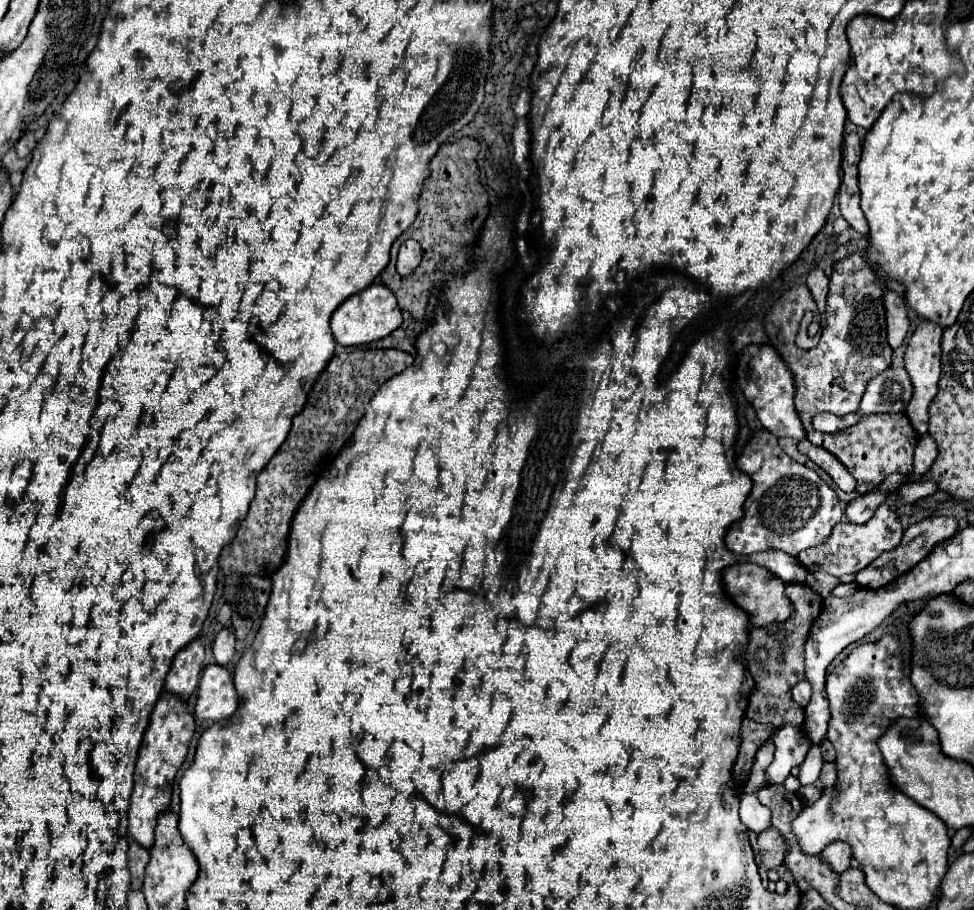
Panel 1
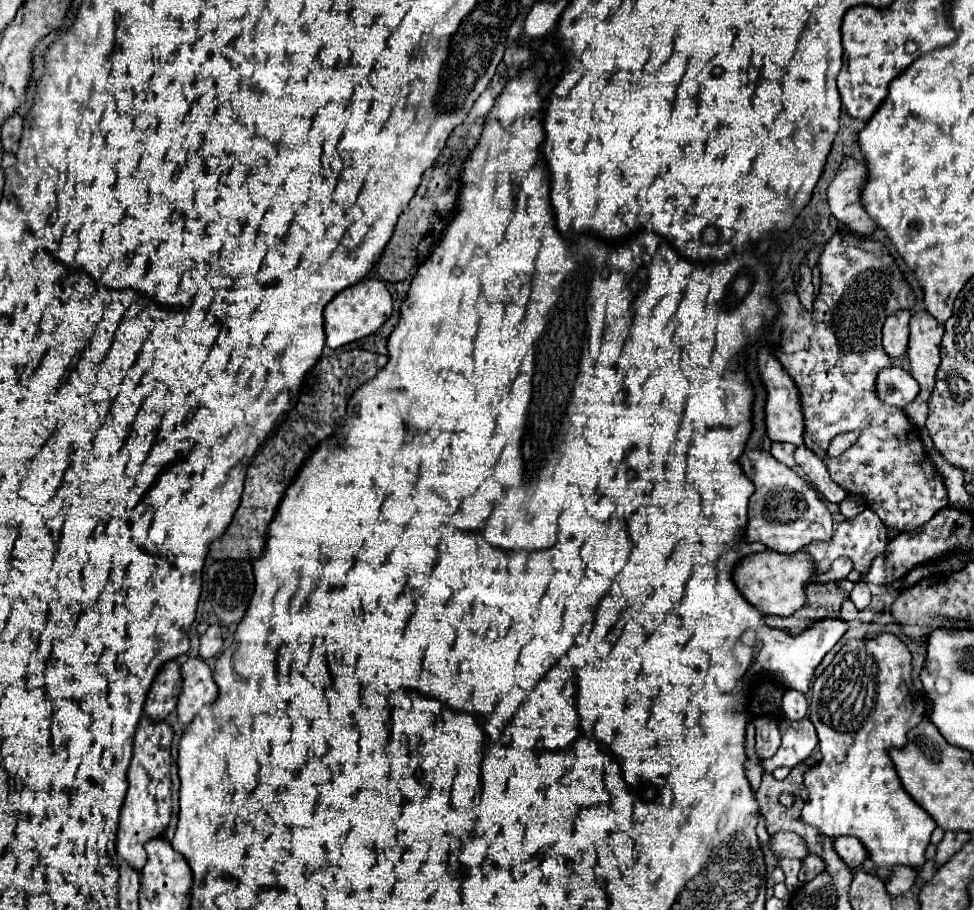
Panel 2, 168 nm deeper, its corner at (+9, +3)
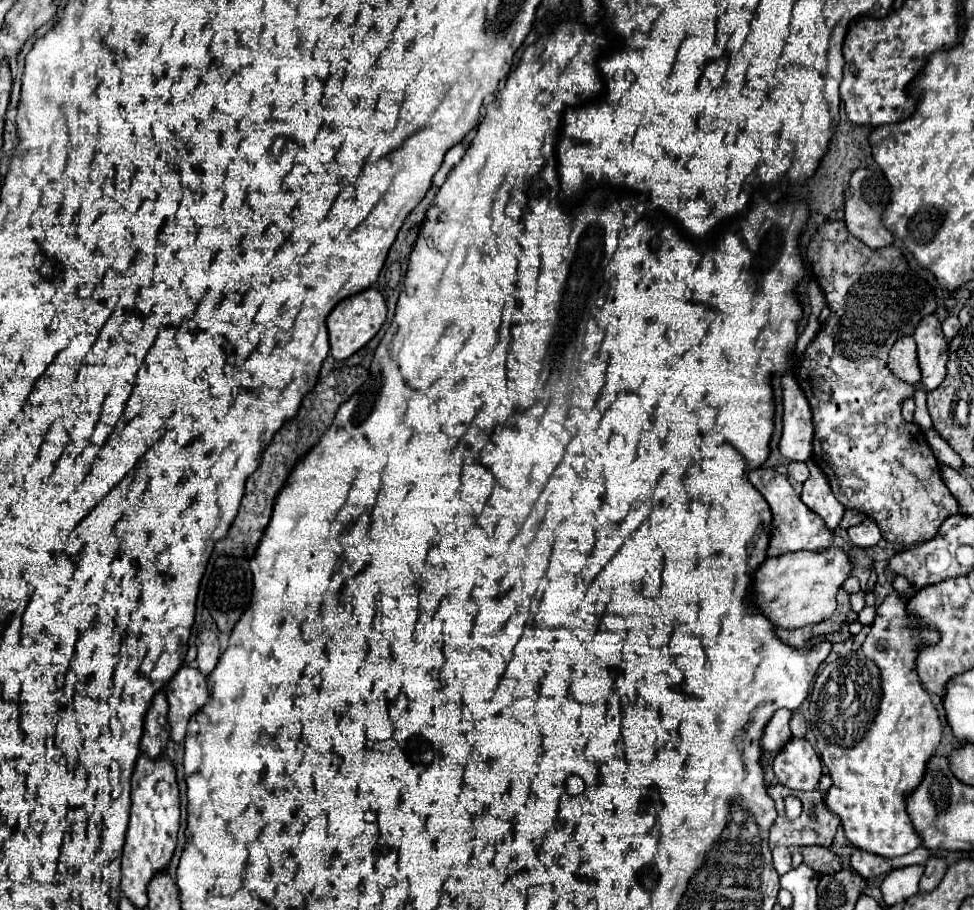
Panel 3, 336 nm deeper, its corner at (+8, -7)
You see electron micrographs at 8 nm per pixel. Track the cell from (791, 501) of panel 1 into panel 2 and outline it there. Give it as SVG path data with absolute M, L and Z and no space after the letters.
M746 450L738 462L756 486L748 504L748 524L744 530L746 542L762 542L770 550L794 554L812 540L832 538L832 514L808 480L800 478L792 468L778 462L766 450Z

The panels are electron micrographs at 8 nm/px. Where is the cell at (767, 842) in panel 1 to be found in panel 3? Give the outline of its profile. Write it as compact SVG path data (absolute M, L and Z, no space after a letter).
M805 846L801 848L803 862L815 868L819 874L833 874L841 870L841 858L831 850L823 846Z

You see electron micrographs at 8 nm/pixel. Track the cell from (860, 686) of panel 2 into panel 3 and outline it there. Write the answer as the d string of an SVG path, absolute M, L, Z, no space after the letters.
M915 586L907 594L893 590L877 606L877 618L863 648L849 658L839 658L827 664L815 678L809 702L809 724L817 740L815 746L833 778L833 786L825 796L825 804L841 818L847 840L851 840L857 848L883 858L903 856L921 846L921 838L913 830L905 808L905 796L909 794L909 788L917 788L921 784L925 766L935 754L943 732L939 712L921 686L915 668L919 648L923 644L935 644L939 640L939 632L929 626L921 626L917 632L913 630L913 614L907 610L907 602L915 592Z

